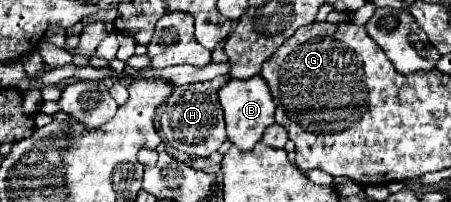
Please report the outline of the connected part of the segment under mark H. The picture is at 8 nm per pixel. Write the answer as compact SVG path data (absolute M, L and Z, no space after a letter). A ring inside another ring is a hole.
M218 75L212 81L182 85L172 91L172 95L166 99L162 107L160 131L174 149L192 157L208 157L210 153L218 151L218 147L226 141L224 115L218 101L218 91L222 85L226 85L226 81L226 75Z

